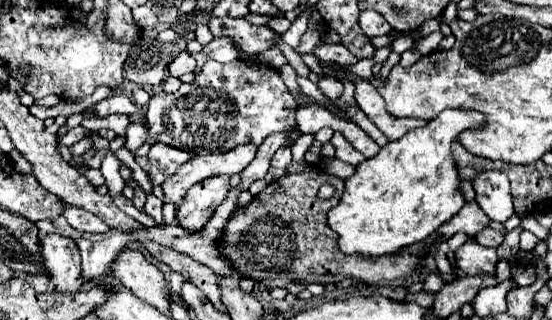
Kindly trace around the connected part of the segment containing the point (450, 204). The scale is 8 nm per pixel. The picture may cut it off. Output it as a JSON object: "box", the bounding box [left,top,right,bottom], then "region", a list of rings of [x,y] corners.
{"box":[327,109,483,257],"region":[[[447,109],[425,127],[411,129],[401,139],[387,143],[375,157],[365,159],[355,167],[355,173],[345,179],[345,191],[341,201],[327,211],[327,225],[337,233],[337,245],[345,255],[369,255],[381,257],[401,251],[417,241],[433,235],[443,223],[447,223],[459,209],[465,205],[465,199],[459,191],[459,175],[455,169],[455,159],[451,157],[451,143],[457,141],[459,133],[465,129],[481,127],[483,115],[479,111]]]}

